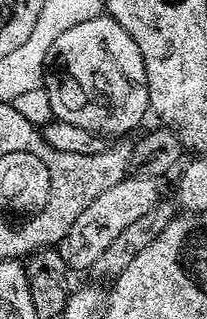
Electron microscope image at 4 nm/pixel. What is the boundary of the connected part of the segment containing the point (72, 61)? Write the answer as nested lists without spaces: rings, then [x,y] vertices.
[[[100,16],[75,24],[59,36],[53,45],[51,61],[47,66],[47,90],[49,86],[49,106],[56,120],[89,129],[93,133],[110,136],[125,134],[133,130],[145,114],[150,113],[149,93],[147,92],[147,72],[143,68],[143,56],[139,56],[139,47],[135,40],[123,32],[123,28],[114,18]]]

